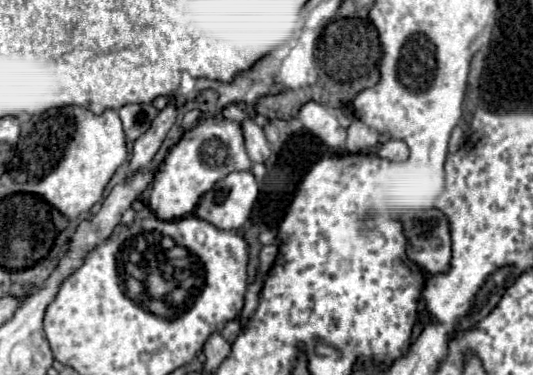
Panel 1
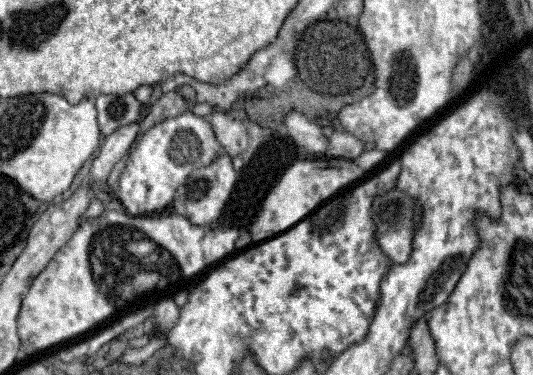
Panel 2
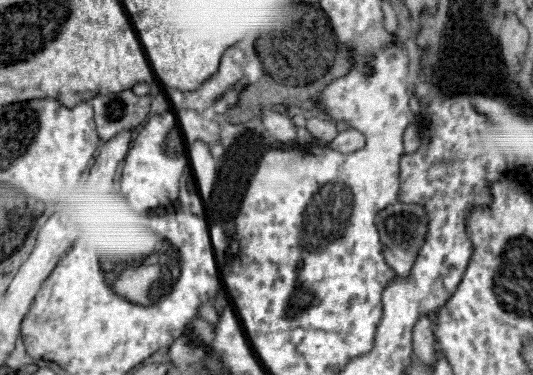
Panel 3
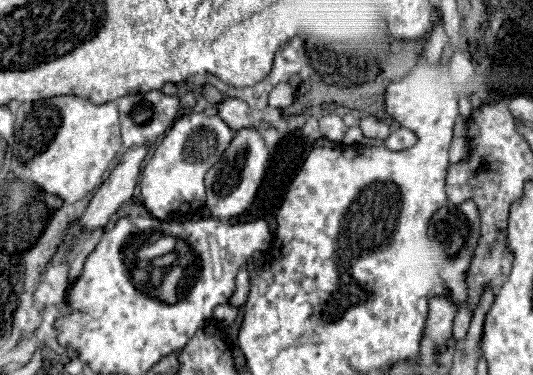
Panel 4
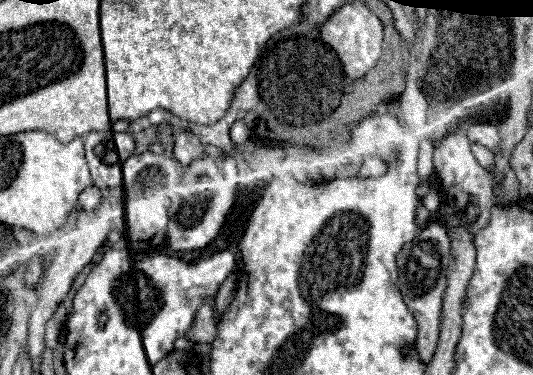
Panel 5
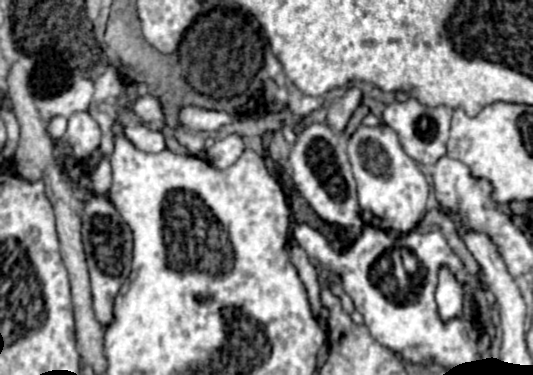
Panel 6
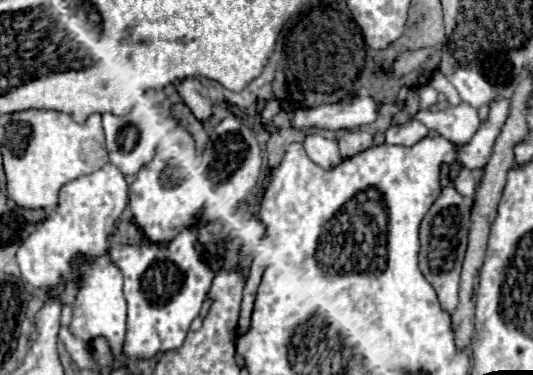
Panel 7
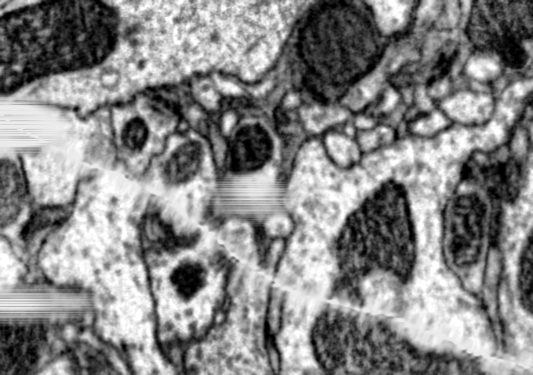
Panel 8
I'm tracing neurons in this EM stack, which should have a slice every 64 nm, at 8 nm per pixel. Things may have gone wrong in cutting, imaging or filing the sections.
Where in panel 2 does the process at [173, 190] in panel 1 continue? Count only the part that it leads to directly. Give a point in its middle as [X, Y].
[167, 154]

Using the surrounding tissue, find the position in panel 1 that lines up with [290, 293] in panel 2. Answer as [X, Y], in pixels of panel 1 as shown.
[336, 316]

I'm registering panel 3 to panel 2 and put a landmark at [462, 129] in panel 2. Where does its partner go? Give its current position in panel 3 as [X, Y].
[460, 136]

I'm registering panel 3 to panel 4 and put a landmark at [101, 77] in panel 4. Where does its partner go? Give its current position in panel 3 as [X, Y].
[73, 78]

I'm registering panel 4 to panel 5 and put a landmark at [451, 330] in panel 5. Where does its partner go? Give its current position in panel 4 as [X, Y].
[484, 298]

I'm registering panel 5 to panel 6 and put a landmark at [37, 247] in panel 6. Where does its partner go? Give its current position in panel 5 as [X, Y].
[496, 270]

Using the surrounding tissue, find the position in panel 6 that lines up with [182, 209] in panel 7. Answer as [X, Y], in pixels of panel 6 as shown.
[374, 202]

